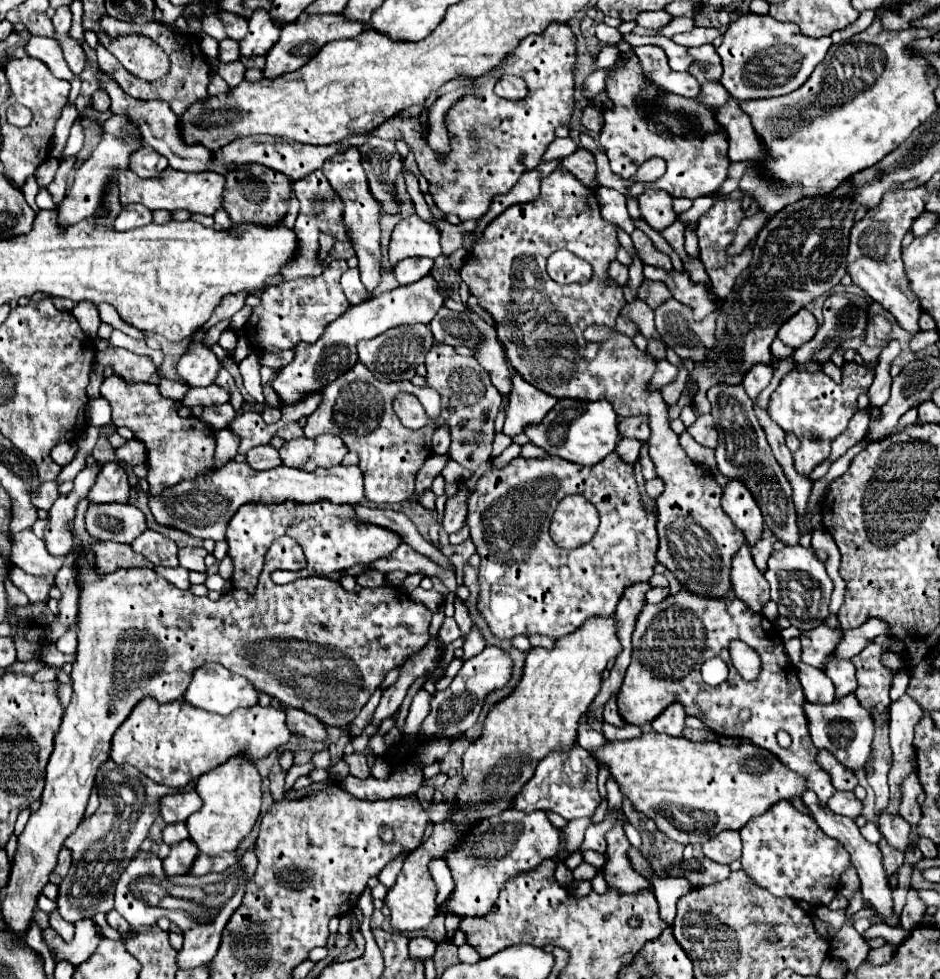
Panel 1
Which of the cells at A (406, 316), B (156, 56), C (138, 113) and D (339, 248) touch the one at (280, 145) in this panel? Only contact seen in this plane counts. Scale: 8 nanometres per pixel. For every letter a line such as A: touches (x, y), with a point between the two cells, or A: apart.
A: apart
B: apart
C: touches (220, 164)
D: touches (308, 175)

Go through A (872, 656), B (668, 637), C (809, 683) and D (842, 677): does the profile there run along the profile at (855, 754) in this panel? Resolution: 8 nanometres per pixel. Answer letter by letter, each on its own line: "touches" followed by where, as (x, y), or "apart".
A: touches (860, 701)
B: touches (808, 727)
C: touches (818, 705)
D: touches (844, 695)

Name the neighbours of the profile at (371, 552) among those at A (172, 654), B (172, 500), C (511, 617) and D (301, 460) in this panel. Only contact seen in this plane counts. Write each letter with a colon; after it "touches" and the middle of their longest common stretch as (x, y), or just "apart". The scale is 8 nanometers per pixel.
A: touches (260, 573)
B: touches (282, 501)
C: apart
D: apart

